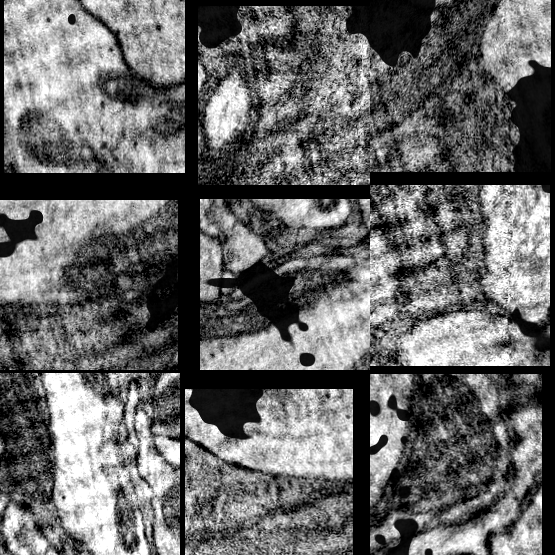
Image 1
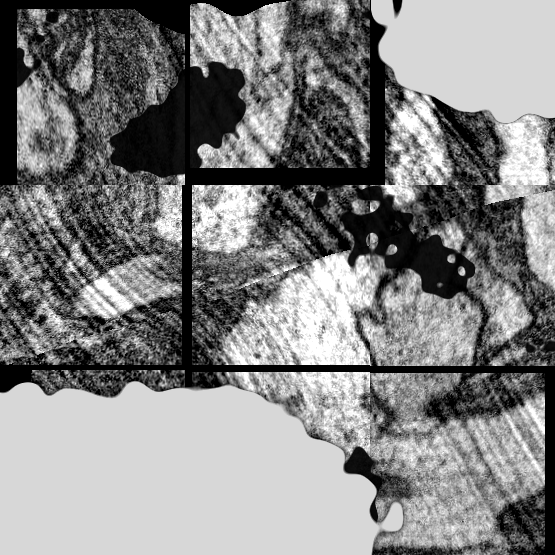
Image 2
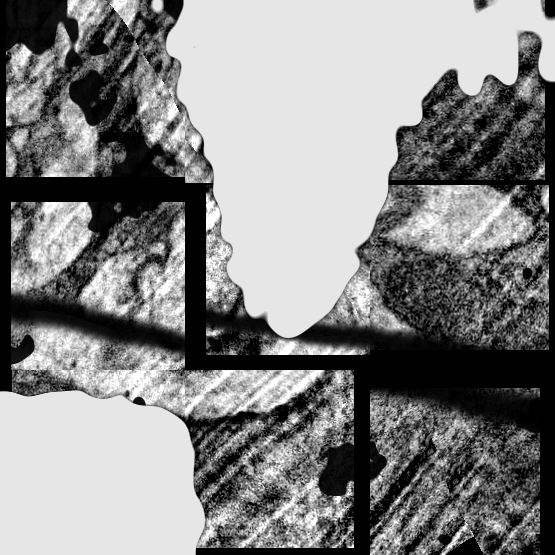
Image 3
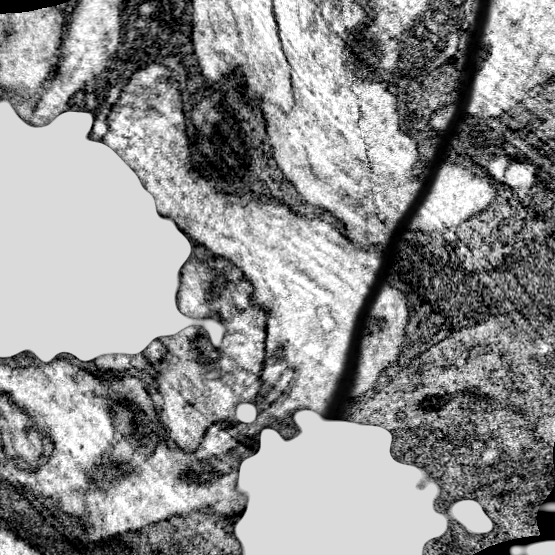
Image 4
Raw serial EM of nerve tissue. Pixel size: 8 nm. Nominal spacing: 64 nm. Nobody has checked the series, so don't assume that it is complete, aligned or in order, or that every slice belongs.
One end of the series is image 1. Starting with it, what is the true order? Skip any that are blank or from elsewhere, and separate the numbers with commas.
1, 2, 3, 4

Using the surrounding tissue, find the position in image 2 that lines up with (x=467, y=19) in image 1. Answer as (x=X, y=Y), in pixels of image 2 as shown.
(x=210, y=313)

